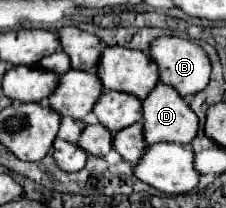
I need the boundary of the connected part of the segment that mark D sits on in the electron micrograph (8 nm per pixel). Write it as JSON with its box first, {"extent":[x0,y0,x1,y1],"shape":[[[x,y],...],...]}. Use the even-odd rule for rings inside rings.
{"extent":[143,83,199,145],"shape":[[[159,83],[143,101],[143,131],[149,145],[159,141],[189,145],[199,131],[199,117],[175,89]]]}

